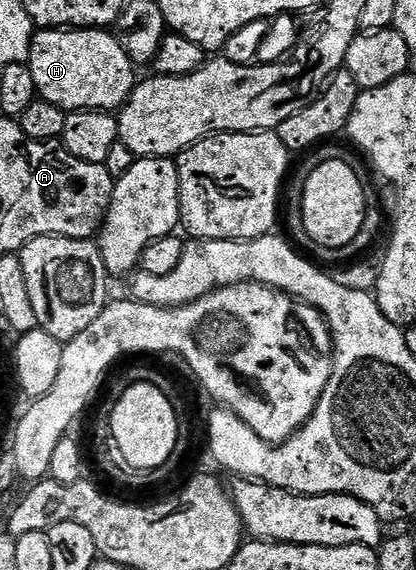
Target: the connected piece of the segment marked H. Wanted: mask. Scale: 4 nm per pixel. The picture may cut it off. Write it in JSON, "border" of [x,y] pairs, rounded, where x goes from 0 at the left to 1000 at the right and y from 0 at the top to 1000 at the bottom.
{"border":[[[96,51],[79,63],[63,112],[72,132],[82,132],[82,153],[94,175],[130,181],[142,191],[156,195],[175,191],[286,193],[332,147],[329,123],[303,96],[303,89],[293,89],[288,72],[267,56],[245,51]]]}

